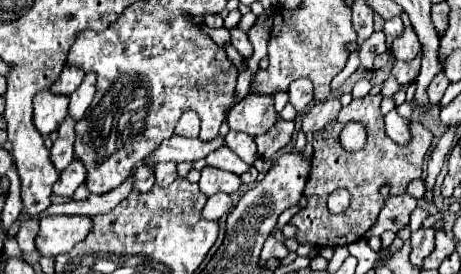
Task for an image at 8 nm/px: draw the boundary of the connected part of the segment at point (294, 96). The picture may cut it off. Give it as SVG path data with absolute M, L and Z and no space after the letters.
M305 77L293 81L287 89L289 93L289 103L299 111L299 113L305 113L307 111L307 105L313 101L313 83Z

